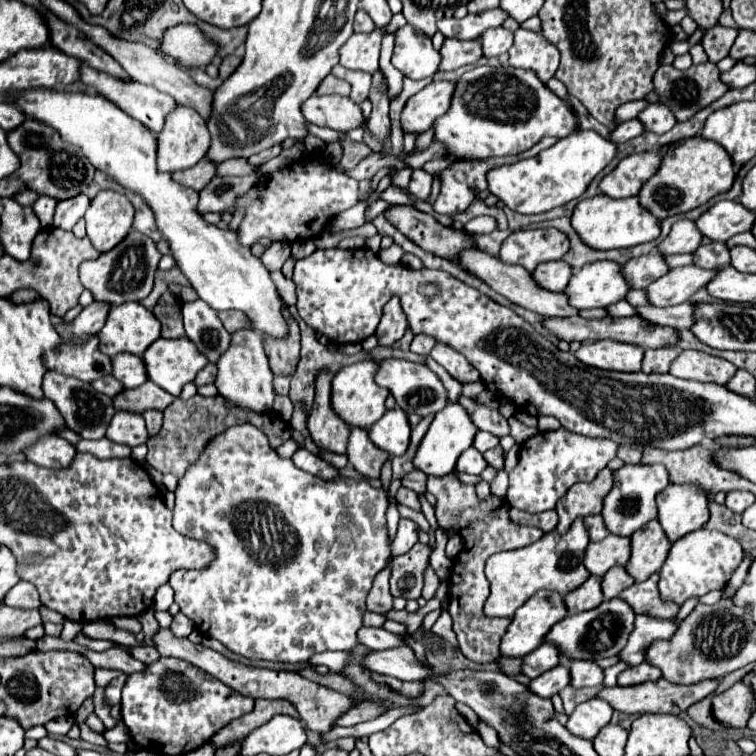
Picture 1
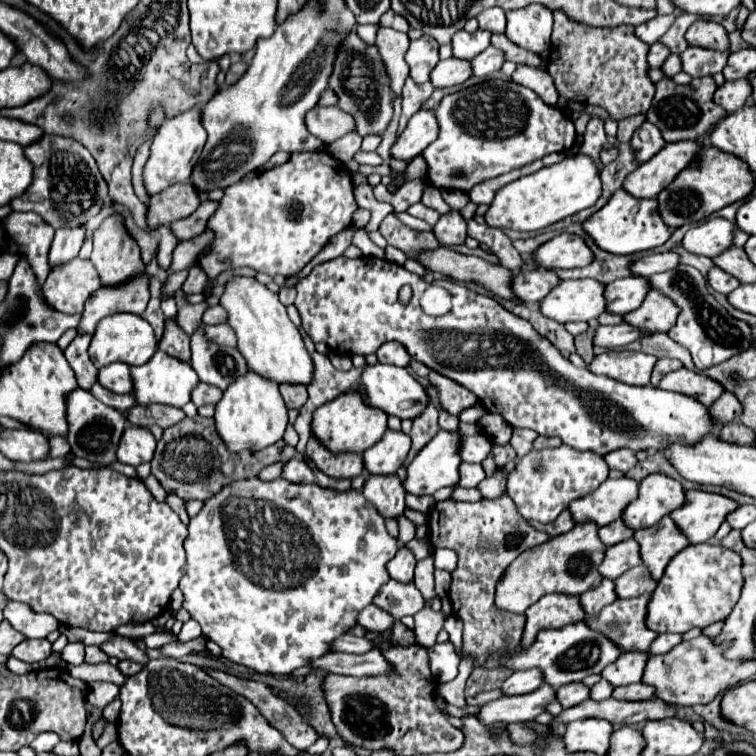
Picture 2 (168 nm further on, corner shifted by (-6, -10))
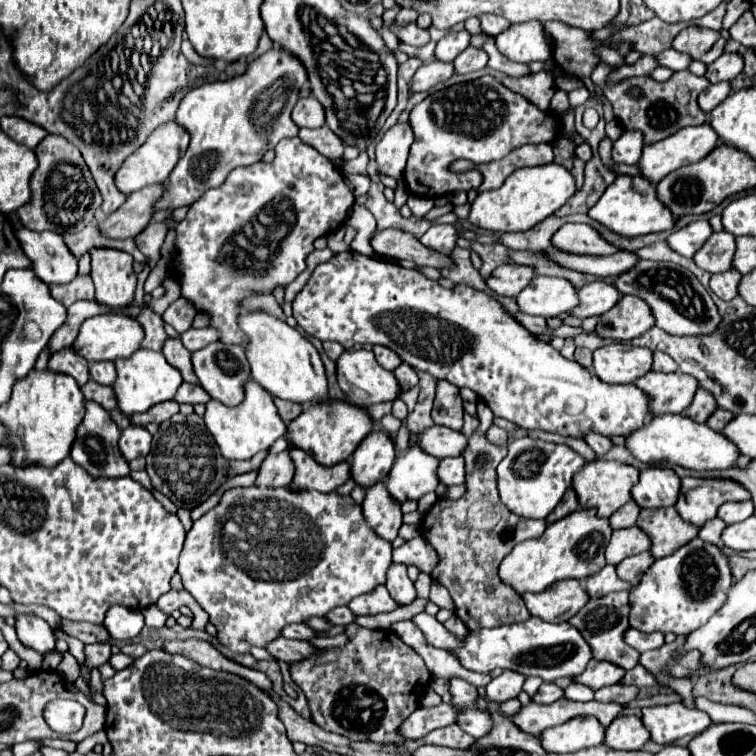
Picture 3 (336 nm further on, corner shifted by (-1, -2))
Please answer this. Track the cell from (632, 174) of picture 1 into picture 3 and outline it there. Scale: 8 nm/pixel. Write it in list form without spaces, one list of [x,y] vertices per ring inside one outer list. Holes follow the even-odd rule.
[[[703,123],[703,125],[697,125],[697,127],[683,127],[679,129],[675,135],[663,139],[663,141],[657,141],[653,145],[647,145],[643,147],[643,155],[639,159],[639,165],[641,165],[641,175],[645,179],[649,179],[651,183],[659,183],[665,175],[669,175],[671,171],[679,169],[679,167],[685,167],[689,163],[697,163],[701,161],[703,157],[707,157],[717,145],[721,145],[721,139],[719,135],[713,131],[713,127],[709,123]]]

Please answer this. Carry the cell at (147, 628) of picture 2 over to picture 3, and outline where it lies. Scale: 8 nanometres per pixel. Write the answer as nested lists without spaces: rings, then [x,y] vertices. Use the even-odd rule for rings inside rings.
[[[151,605],[149,608],[143,610],[145,618],[145,625],[148,627],[161,628],[165,625],[168,615],[161,612],[157,606]]]

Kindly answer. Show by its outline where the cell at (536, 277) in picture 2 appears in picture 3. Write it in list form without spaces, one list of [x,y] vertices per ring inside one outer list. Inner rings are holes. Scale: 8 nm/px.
[[[505,263],[505,265],[497,267],[489,275],[489,279],[485,279],[485,283],[497,295],[515,297],[521,289],[525,289],[529,285],[529,279],[533,279],[533,267],[525,267],[525,265],[517,265],[517,263]]]

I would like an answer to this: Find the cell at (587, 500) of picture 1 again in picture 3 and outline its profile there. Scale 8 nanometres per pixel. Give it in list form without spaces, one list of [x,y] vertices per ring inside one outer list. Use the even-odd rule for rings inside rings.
[[[597,459],[591,463],[585,463],[585,467],[573,477],[573,489],[579,497],[579,505],[583,509],[597,507],[601,517],[611,517],[621,505],[631,501],[631,487],[639,481],[639,469],[631,465],[623,465],[617,461]]]

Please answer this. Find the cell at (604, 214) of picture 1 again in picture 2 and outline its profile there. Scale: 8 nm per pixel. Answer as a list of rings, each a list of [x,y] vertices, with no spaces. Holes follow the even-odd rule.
[[[618,189],[612,195],[606,207],[602,207],[592,217],[588,217],[582,223],[582,227],[596,241],[600,249],[614,255],[632,255],[646,249],[654,249],[664,245],[670,237],[670,229],[662,223],[658,215],[656,199],[634,199],[632,195],[626,195],[622,189]]]

